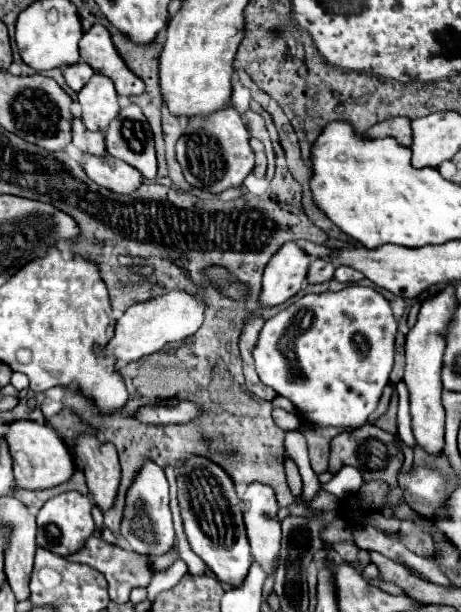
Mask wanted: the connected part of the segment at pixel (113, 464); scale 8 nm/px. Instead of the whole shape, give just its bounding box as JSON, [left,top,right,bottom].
[73,434,121,512]

